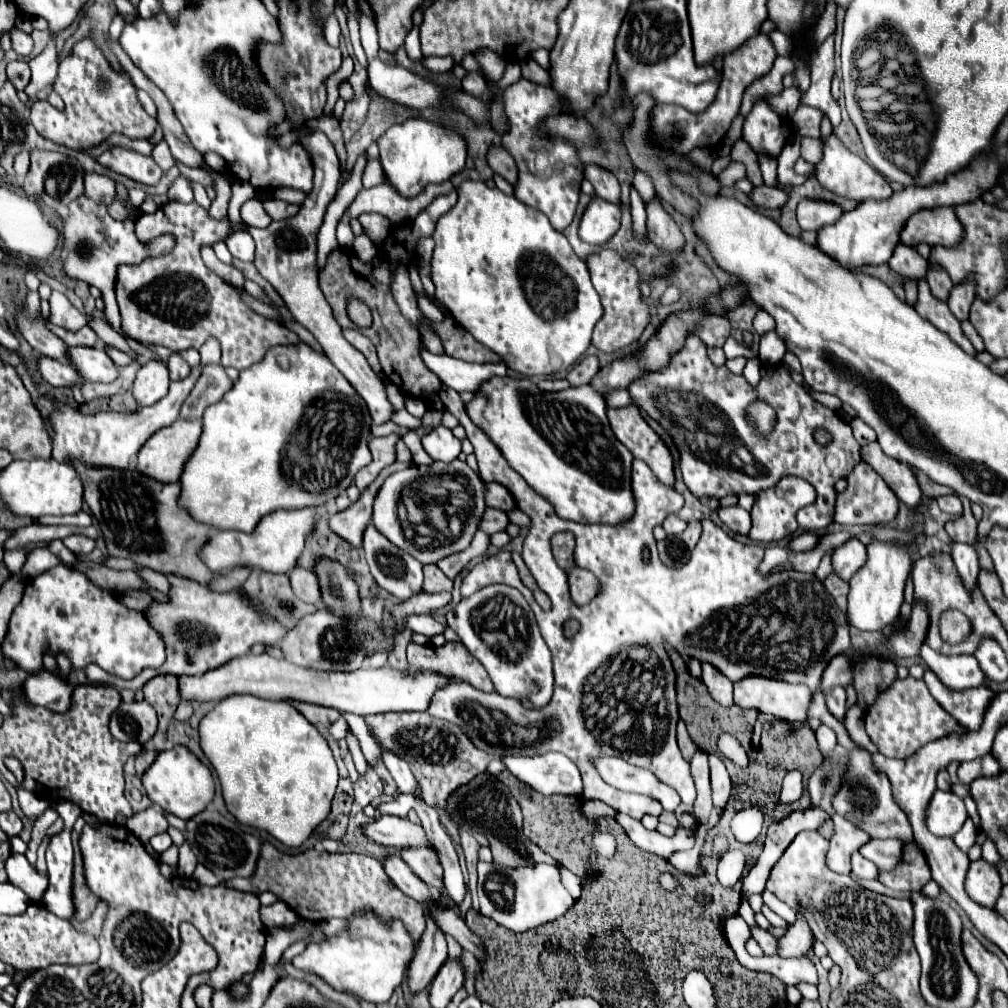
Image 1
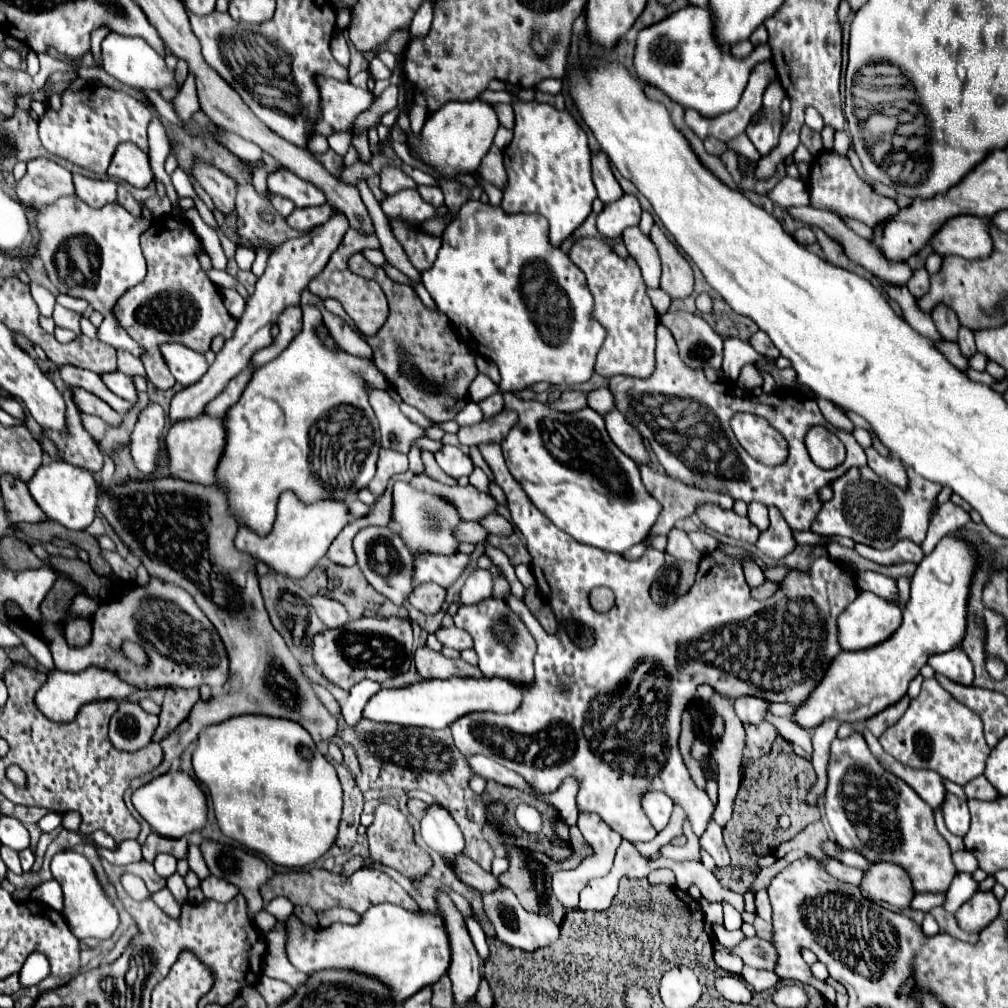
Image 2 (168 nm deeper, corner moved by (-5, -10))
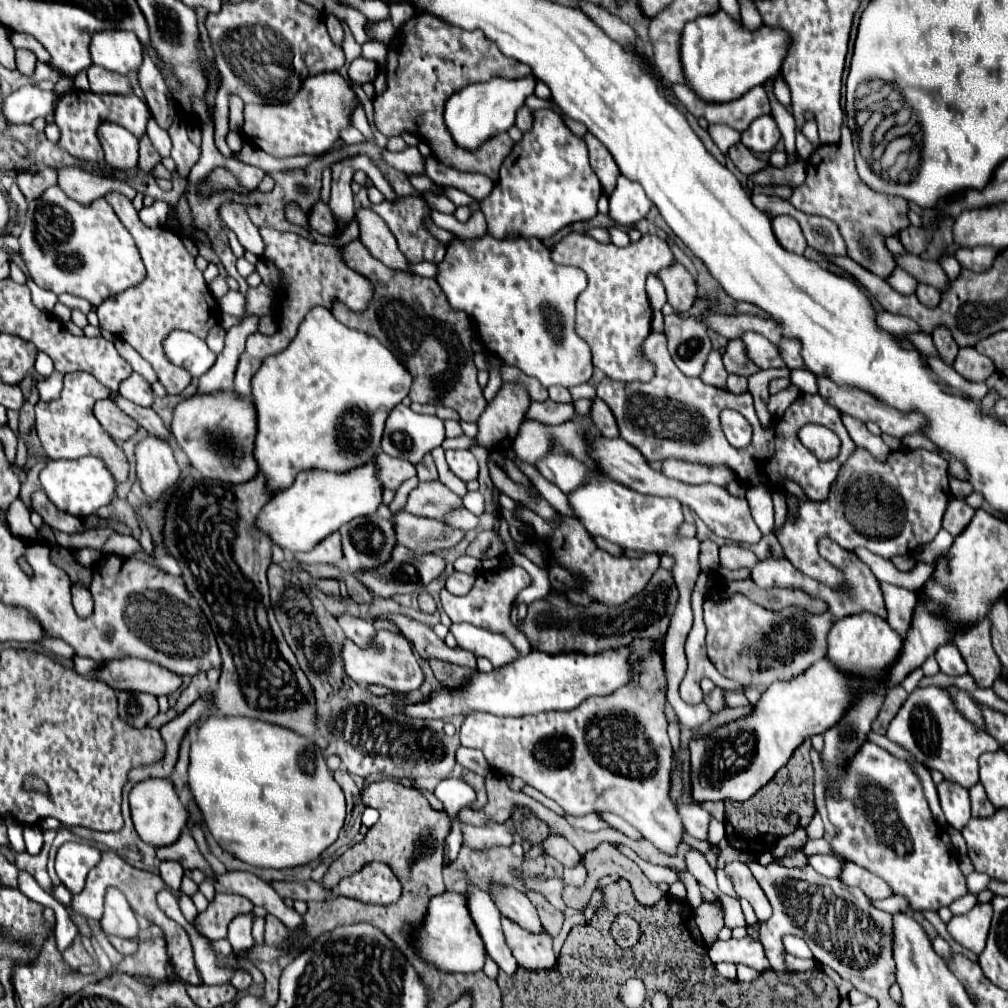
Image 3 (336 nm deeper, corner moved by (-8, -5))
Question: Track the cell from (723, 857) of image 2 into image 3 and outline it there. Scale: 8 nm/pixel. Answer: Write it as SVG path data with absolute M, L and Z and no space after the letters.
M734 861L734 863L726 863L726 865L724 865L724 871L730 875L736 895L750 901L750 905L754 907L758 919L760 919L760 921L770 919L772 907L770 907L770 903L768 903L762 887L758 885L758 881L750 875L750 869L748 869L744 863Z

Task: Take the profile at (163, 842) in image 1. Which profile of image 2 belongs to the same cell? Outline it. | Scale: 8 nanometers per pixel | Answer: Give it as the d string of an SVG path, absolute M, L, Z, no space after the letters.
M167 854L157 856L157 858L155 858L155 862L153 862L153 866L155 866L157 874L159 874L159 876L163 876L163 878L169 878L171 874L175 874L175 872L177 872L177 860L175 860L173 856L167 856Z

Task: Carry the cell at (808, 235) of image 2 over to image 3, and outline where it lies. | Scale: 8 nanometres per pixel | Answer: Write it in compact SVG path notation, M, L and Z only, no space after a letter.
M778 215L772 219L772 227L774 227L774 235L776 235L778 243L782 243L784 249L788 249L792 253L804 253L806 239L800 229L800 223L794 217Z

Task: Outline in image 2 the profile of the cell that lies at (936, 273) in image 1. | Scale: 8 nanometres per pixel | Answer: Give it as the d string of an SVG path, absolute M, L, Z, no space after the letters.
M937 306L931 314L935 326L937 326L937 332L941 334L943 340L947 342L957 342L957 332L959 332L959 320L957 316L953 314L953 310L947 310L947 306Z

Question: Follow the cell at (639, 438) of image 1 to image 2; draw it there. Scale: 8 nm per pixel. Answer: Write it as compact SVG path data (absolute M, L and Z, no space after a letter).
M611 410L605 416L605 428L621 452L625 452L637 464L647 464L649 458L643 446L643 438L627 424L627 420L623 420L623 414L619 410Z

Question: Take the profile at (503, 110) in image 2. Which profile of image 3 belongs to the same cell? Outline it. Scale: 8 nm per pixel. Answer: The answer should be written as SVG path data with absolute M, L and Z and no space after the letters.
M520 107L516 115L516 127L520 131L528 131L532 127L532 111L528 107Z

